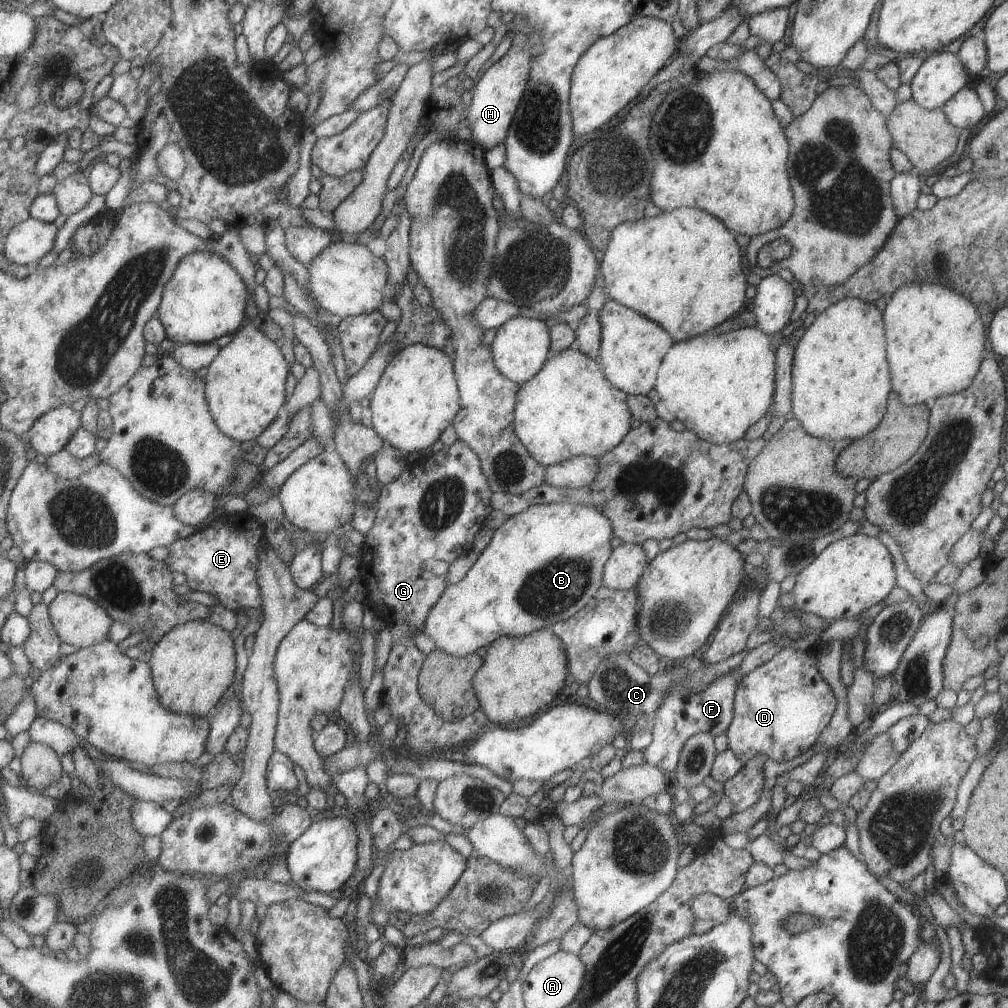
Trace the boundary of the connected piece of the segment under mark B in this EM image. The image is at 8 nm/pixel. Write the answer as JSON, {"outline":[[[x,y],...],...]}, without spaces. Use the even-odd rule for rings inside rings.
{"outline":[[[569,502],[534,505],[525,511],[508,517],[495,530],[493,538],[476,558],[475,563],[469,568],[465,577],[460,582],[453,582],[453,584],[447,586],[446,590],[439,596],[438,602],[426,615],[422,632],[435,642],[435,649],[453,657],[463,657],[467,654],[475,653],[482,646],[488,646],[499,636],[524,636],[541,628],[548,629],[558,621],[565,621],[567,618],[573,617],[590,602],[590,599],[602,586],[604,565],[612,552],[610,540],[613,536],[610,521],[599,510],[595,507]]]}

